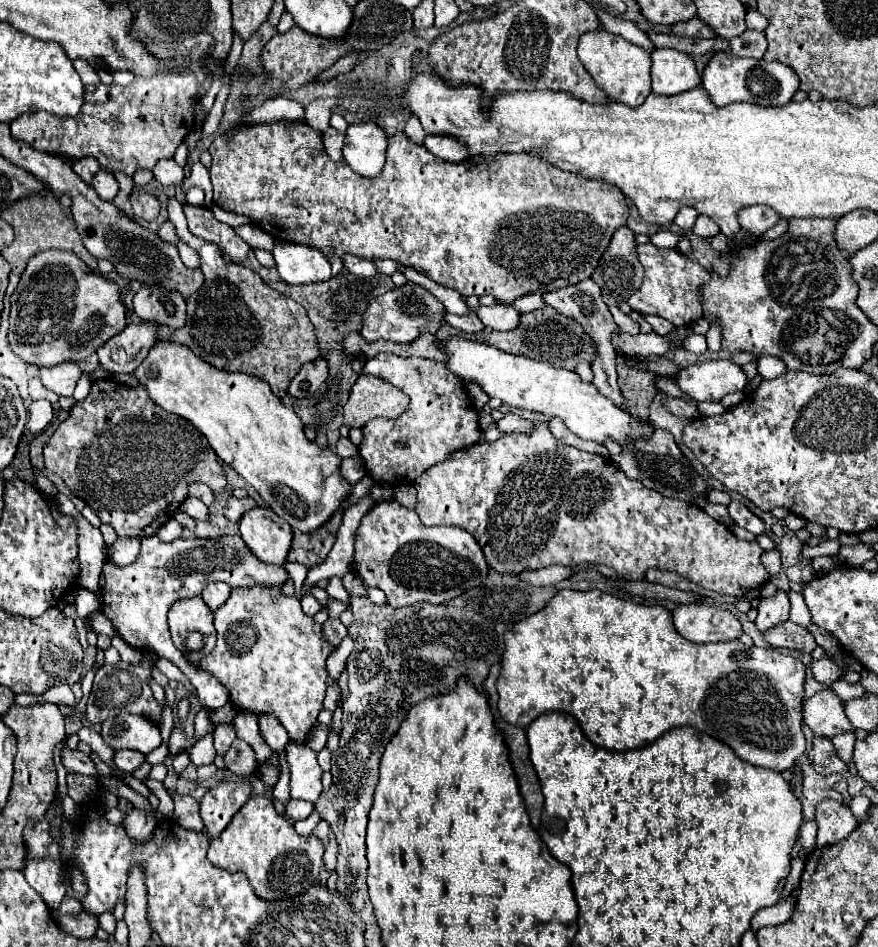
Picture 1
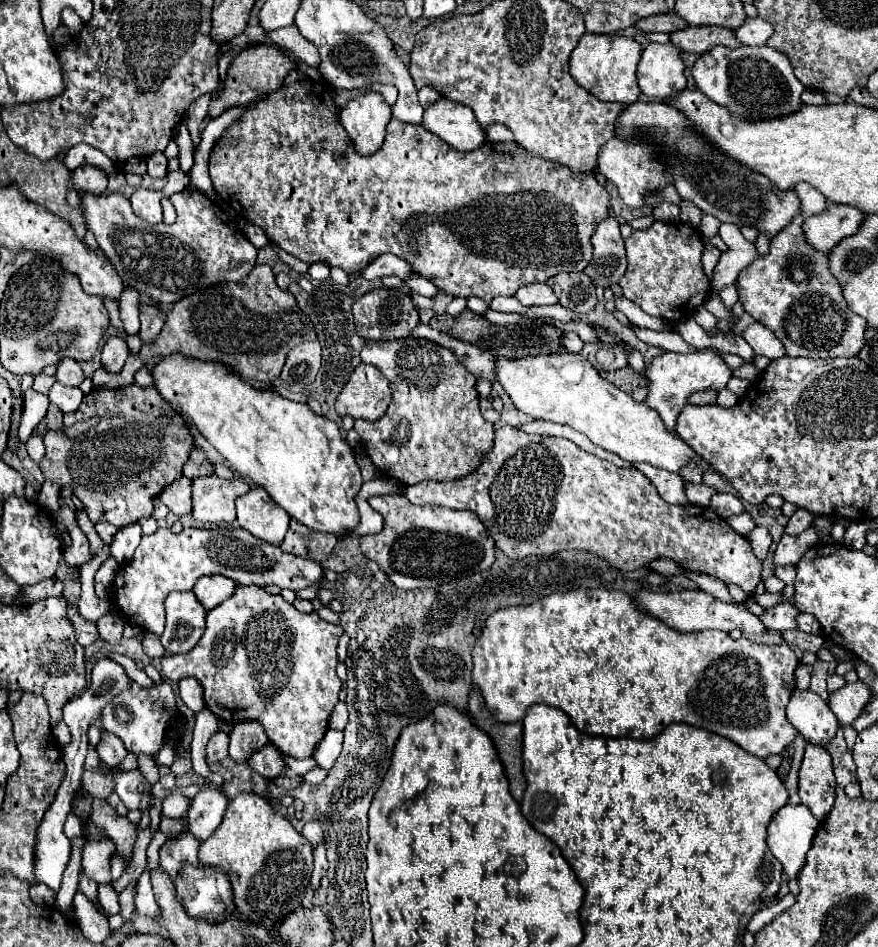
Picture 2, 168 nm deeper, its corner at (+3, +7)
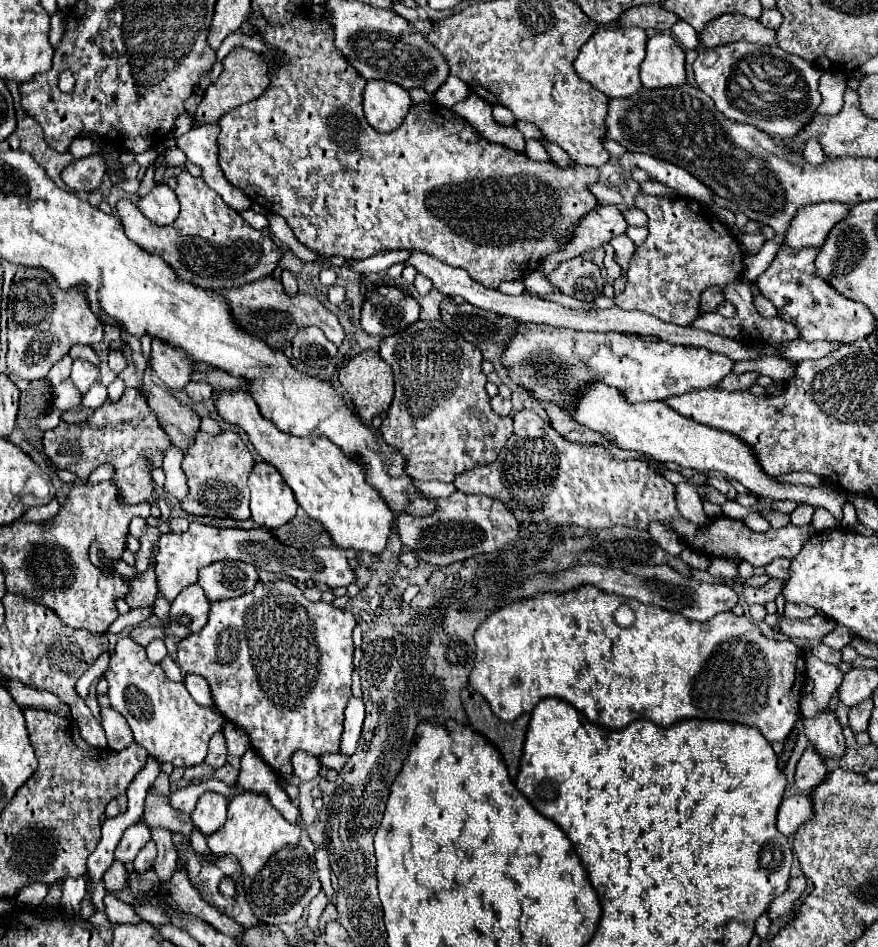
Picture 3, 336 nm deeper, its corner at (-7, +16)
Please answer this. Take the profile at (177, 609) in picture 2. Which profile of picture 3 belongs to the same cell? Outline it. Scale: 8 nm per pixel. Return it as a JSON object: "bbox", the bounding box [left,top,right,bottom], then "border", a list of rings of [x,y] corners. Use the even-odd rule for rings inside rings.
{"bbox":[169,584,209,638],"border":[[[199,584],[187,586],[171,602],[169,630],[177,638],[187,638],[189,634],[199,632],[209,620],[209,600]]]}

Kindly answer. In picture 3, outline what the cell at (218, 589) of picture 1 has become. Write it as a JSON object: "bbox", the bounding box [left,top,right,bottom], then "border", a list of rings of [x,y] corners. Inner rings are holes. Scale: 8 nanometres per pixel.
{"bbox":[199,560,257,602],"border":[[[225,560],[199,570],[199,586],[211,602],[243,596],[253,590],[255,582],[257,570],[245,562]]]}

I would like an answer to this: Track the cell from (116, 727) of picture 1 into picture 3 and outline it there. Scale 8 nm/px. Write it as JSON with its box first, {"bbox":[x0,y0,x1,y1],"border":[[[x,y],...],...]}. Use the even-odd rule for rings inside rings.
{"bbox":[103,638,223,766],"border":[[[121,638],[103,678],[109,684],[111,706],[123,714],[139,746],[157,760],[173,762],[175,766],[195,766],[205,760],[207,744],[215,732],[223,730],[223,720],[213,708],[199,706],[183,682],[169,680],[161,666],[151,664],[143,646],[131,638]]]}

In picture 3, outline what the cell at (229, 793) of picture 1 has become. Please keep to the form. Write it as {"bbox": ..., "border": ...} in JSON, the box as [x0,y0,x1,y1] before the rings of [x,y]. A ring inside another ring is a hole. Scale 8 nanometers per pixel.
{"bbox":[191,792,227,836],"border":[[[205,792],[199,798],[197,808],[191,814],[191,820],[205,836],[209,836],[225,824],[225,816],[227,816],[227,798],[217,792]]]}

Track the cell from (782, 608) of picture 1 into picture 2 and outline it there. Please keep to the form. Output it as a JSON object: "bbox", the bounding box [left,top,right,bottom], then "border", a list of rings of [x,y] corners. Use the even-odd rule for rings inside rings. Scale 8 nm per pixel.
{"bbox":[761,603,799,631],"border":[[[779,603],[767,609],[761,615],[761,621],[767,625],[767,629],[787,631],[787,629],[797,629],[797,615],[799,611],[791,603]]]}

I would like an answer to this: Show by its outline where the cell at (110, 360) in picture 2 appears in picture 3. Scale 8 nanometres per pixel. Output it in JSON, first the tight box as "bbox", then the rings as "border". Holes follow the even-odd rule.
{"bbox":[109,350,127,374],"border":[[[111,350],[109,352],[109,368],[115,372],[115,374],[121,374],[127,366],[127,358],[121,350]]]}

